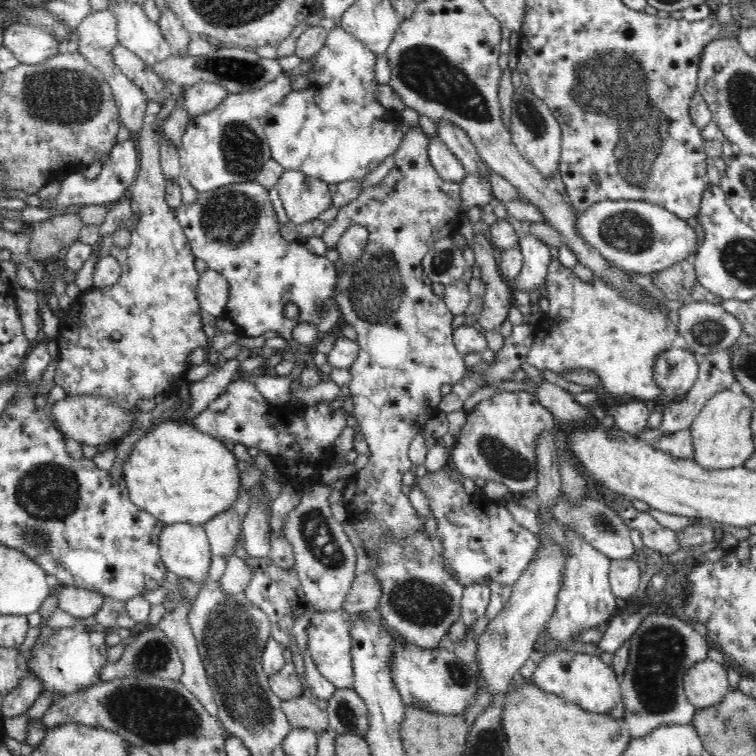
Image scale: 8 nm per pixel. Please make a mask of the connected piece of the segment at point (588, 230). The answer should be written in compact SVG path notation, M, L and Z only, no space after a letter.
M646 201L595 202L579 212L576 227L590 247L627 272L659 273L673 264L693 259L696 250L696 233L685 220Z

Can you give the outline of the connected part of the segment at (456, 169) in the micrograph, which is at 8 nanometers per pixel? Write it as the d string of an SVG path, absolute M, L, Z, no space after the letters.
M438 136L429 138L428 157L438 174L450 184L460 184L467 172Z

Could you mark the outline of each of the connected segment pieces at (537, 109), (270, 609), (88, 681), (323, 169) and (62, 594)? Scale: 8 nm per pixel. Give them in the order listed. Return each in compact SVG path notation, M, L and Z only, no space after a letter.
M524 84L518 86L514 91L508 129L519 154L538 169L546 179L551 180L552 172L559 170L560 166L561 126L546 103L527 90Z
M246 558L246 564L252 569L252 580L245 588L245 595L254 606L260 607L271 622L271 638L284 648L290 648L290 638L294 628L294 621L308 608L307 598L297 576L295 568L283 570L276 567L270 558Z
M78 623L73 628L56 630L45 643L41 643L38 638L31 650L32 658L28 666L29 671L34 671L42 678L42 692L54 693L62 698L101 682L103 666L108 663L106 651L109 646L105 637L105 633L91 632Z
M341 26L329 30L322 50L312 62L306 78L308 86L300 92L290 92L281 102L267 112L265 133L271 149L271 158L285 170L303 172L330 184L347 180L363 179L380 162L388 160L400 147L405 136L400 125L384 119L386 109L377 102L379 84L376 81L377 56Z
M66 586L57 590L58 608L76 618L94 616L105 597L93 590Z

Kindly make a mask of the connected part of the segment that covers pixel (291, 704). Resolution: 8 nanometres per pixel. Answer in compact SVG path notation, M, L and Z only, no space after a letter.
M306 696L284 700L282 710L293 727L312 729L318 735L330 727L327 709L321 709Z

